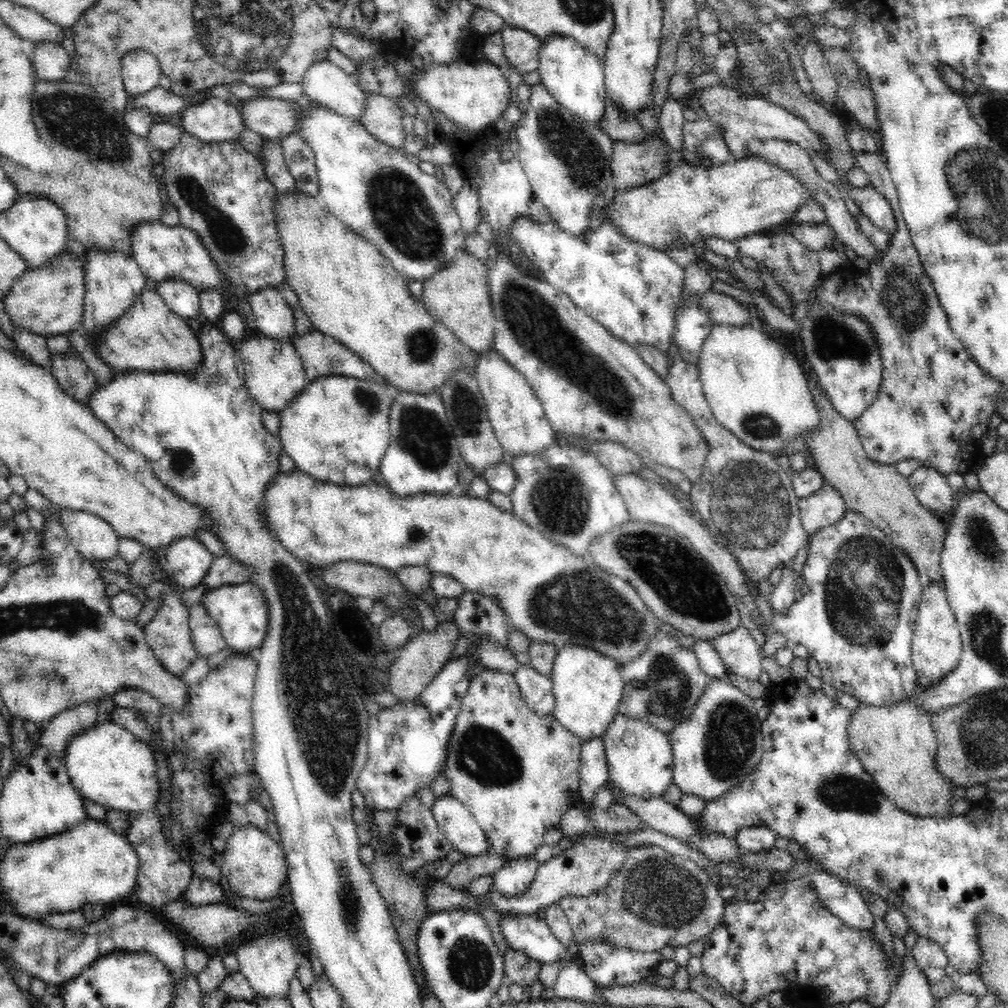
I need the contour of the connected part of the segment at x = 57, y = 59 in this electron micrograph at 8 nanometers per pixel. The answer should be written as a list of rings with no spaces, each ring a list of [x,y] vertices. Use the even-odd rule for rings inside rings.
[[[35,43],[36,48],[31,54],[33,68],[38,80],[48,82],[64,81],[71,58],[68,52],[58,43]]]

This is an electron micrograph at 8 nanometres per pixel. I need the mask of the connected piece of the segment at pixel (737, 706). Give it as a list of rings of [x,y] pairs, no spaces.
[[[709,678],[705,691],[702,693],[700,699],[697,700],[696,707],[693,708],[693,715],[688,720],[684,720],[678,723],[672,731],[668,733],[670,737],[671,750],[674,756],[671,757],[671,782],[675,788],[677,788],[679,794],[695,794],[700,798],[703,798],[705,802],[714,802],[714,800],[720,798],[725,792],[732,790],[740,780],[754,772],[756,765],[760,762],[763,755],[763,742],[764,737],[761,731],[762,720],[757,716],[757,710],[755,709],[754,699],[746,696],[738,687],[734,686],[730,680],[726,679],[714,679]]]

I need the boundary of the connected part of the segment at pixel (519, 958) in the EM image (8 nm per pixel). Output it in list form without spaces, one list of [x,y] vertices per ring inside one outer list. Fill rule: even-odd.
[[[508,948],[503,952],[505,977],[510,984],[531,986],[539,980],[541,963],[536,959],[530,959],[523,951]]]

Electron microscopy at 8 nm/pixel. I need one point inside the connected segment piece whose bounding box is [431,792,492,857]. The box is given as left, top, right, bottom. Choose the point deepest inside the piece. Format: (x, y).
(455, 820)

